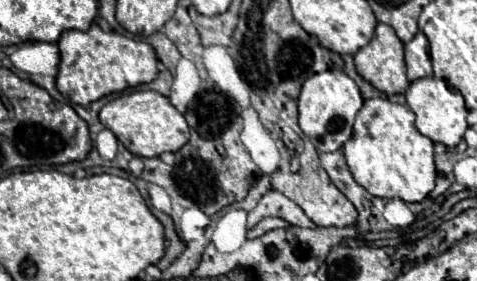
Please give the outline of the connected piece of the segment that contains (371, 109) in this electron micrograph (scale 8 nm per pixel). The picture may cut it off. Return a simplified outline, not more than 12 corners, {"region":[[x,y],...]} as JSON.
{"region":[[371,98],[343,144],[373,196],[421,202],[433,142],[409,106]]}

